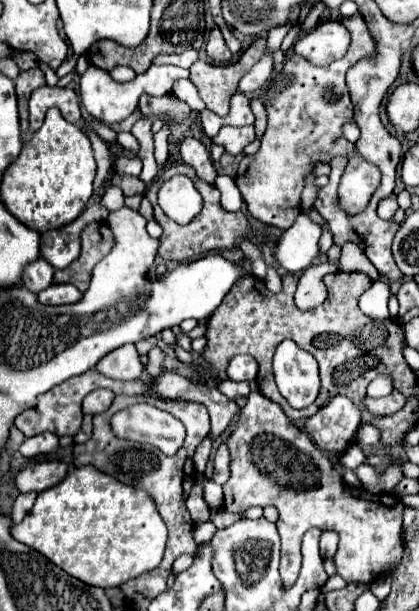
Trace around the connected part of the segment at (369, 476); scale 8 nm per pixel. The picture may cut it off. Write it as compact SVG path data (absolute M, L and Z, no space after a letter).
M368 463L360 465L354 473L360 479L362 487L370 493L390 493L394 489L394 485L402 479L402 471L398 467L390 467L384 475L378 475L374 471L374 467L370 467Z

